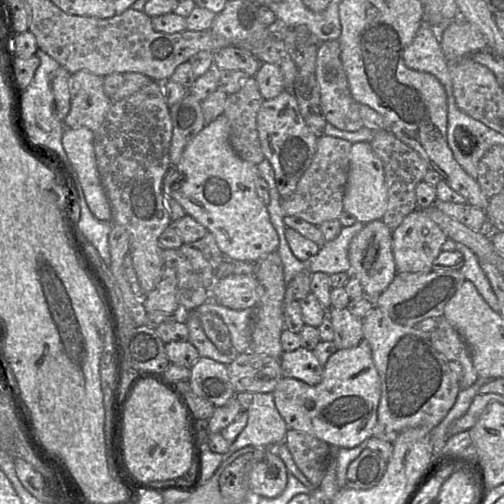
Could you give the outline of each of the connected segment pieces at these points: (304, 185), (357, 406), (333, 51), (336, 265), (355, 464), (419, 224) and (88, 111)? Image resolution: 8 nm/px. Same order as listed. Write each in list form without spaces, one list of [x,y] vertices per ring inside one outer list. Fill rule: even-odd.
[[[320,135],[312,163],[300,178],[295,191],[281,199],[285,216],[296,216],[314,225],[336,220],[343,210],[352,143],[333,136]]]
[[[362,339],[358,345],[348,349],[337,350],[328,358],[326,363],[323,365],[322,379],[318,384],[309,385],[295,378],[283,377],[277,383],[277,385],[275,386],[274,390],[271,393],[273,394],[275,406],[278,412],[280,413],[281,417],[286,422],[288,428],[307,432],[315,436],[319,440],[326,442],[332,448],[352,448],[357,446],[361,442],[365,441],[370,436],[372,436],[372,430],[377,423],[377,408],[378,408],[380,395],[381,395],[381,385],[380,385],[379,374],[377,372],[376,366],[372,358],[370,345],[365,339]]]
[[[328,40],[320,43],[315,61],[315,77],[319,87],[320,104],[326,122],[343,131],[358,131],[364,127],[359,113],[361,103],[351,95],[348,79],[341,61],[341,51],[338,40]]]
[[[356,222],[352,226],[342,227],[337,238],[326,241],[316,255],[302,261],[304,268],[312,273],[324,272],[328,275],[350,271],[348,257],[350,243],[364,226],[364,223]]]
[[[366,447],[349,464],[345,486],[353,489],[369,489],[381,479],[386,466],[387,461]]]
[[[422,209],[409,213],[392,231],[392,251],[397,273],[427,273],[447,236]]]
[[[87,70],[77,71],[70,77],[69,90],[70,109],[62,122],[69,128],[77,129],[85,127],[93,132],[97,131],[113,104],[113,101],[104,91],[103,77]]]

